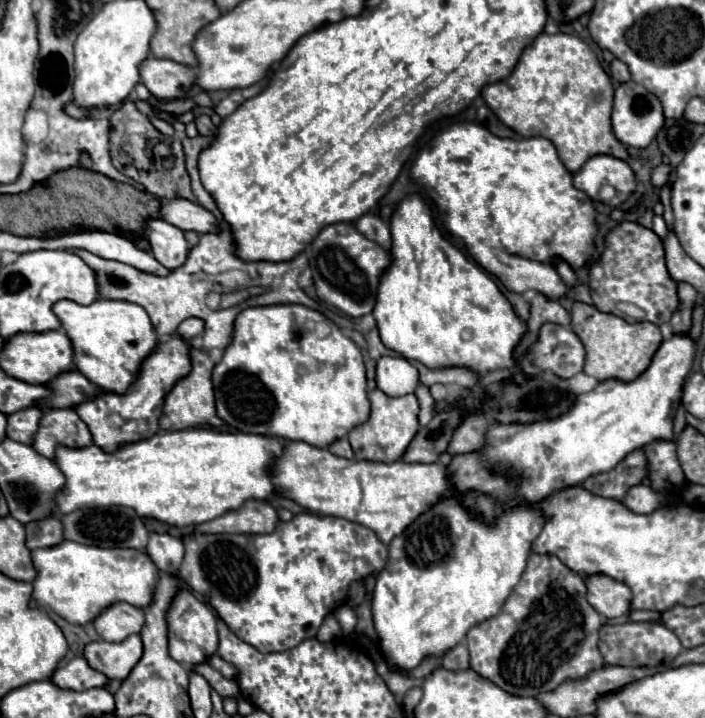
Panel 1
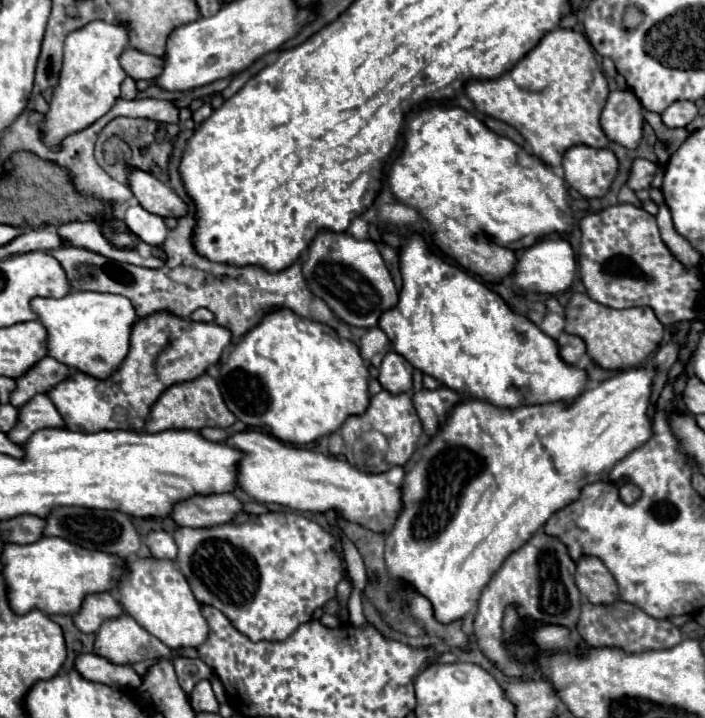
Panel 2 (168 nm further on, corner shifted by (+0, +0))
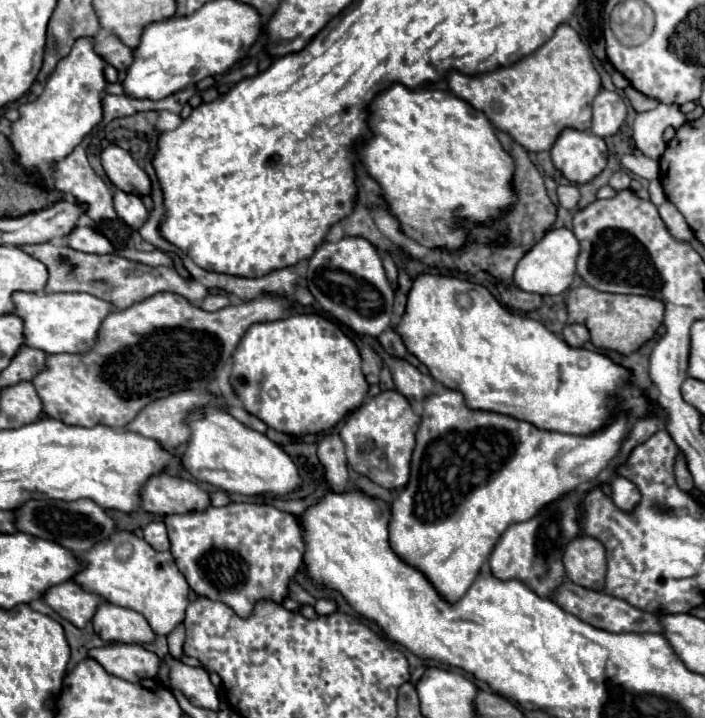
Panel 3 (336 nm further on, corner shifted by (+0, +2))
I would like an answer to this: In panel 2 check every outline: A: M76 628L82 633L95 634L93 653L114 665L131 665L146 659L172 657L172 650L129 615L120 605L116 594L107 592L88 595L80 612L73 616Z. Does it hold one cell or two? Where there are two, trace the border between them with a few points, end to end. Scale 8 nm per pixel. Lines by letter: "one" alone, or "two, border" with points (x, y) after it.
A: two, border (125, 614), (107, 620), (95, 634)

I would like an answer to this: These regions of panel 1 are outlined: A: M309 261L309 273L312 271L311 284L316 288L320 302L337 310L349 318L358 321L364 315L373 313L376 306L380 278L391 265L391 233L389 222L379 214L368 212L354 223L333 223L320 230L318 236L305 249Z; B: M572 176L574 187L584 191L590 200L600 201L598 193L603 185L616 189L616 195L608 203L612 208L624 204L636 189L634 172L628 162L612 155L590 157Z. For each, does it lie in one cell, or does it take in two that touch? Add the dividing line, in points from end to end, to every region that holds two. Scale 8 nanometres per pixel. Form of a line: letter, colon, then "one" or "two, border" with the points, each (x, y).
A: two, border (354, 223), (364, 235), (378, 243), (389, 255)
B: one

